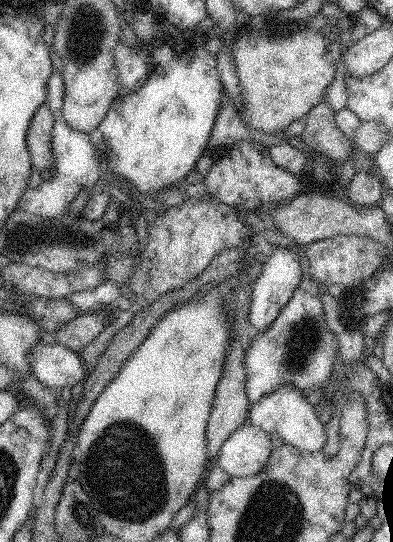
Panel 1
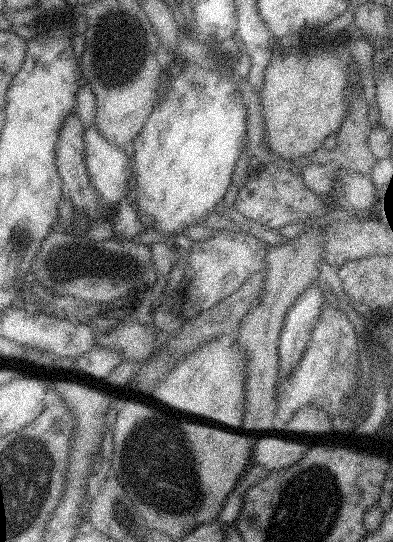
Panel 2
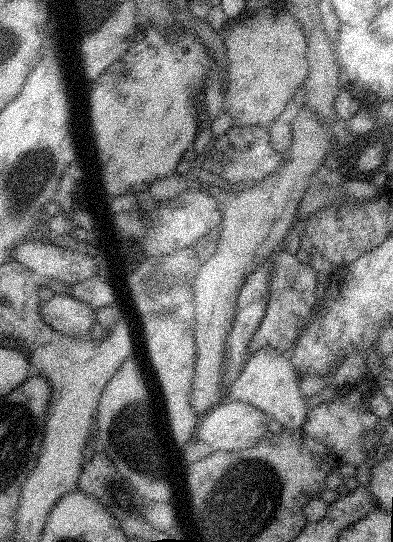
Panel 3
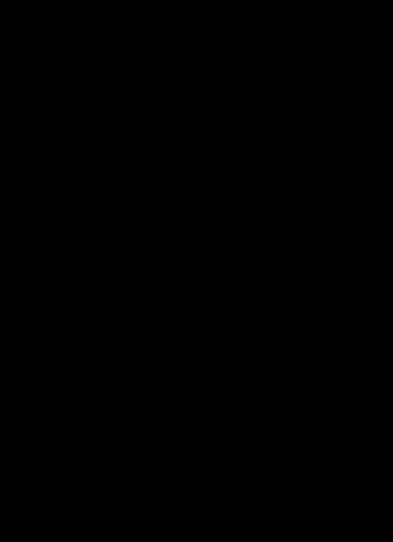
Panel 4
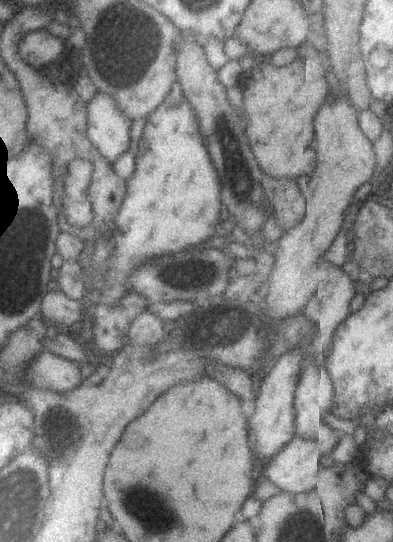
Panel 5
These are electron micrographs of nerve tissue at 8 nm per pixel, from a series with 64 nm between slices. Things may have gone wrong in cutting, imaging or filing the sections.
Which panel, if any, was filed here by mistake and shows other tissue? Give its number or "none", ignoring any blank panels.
none

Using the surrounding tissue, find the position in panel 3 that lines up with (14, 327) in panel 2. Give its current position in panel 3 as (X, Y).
(18, 254)

